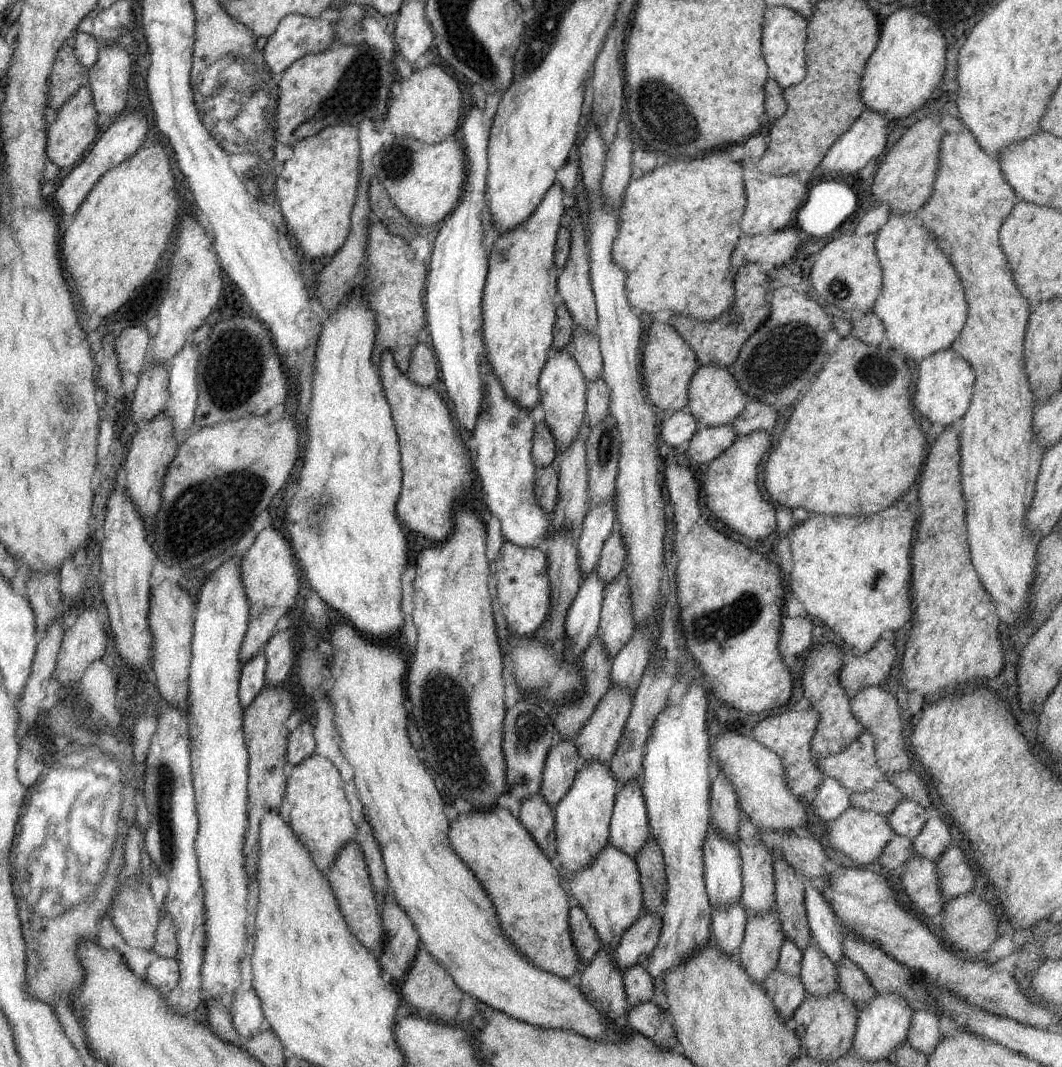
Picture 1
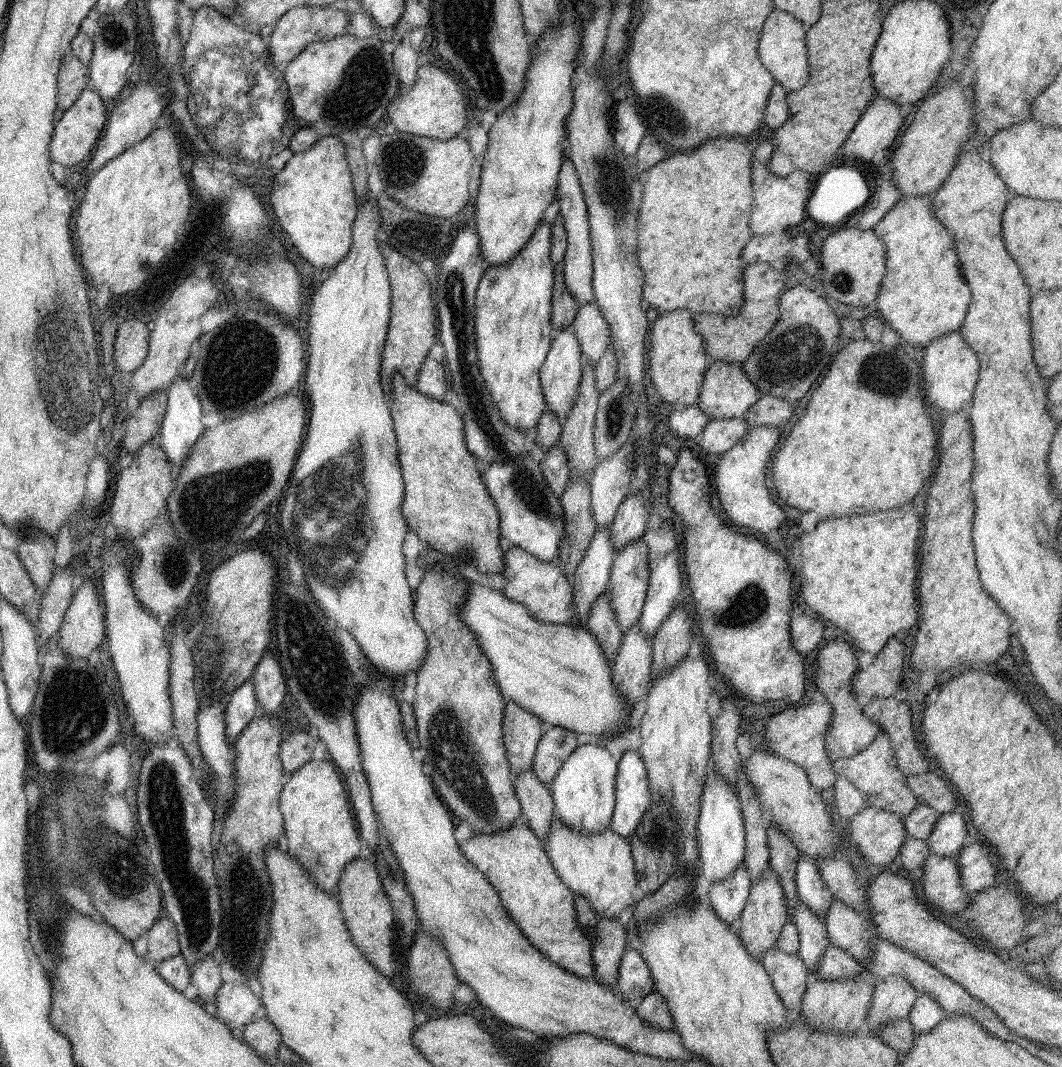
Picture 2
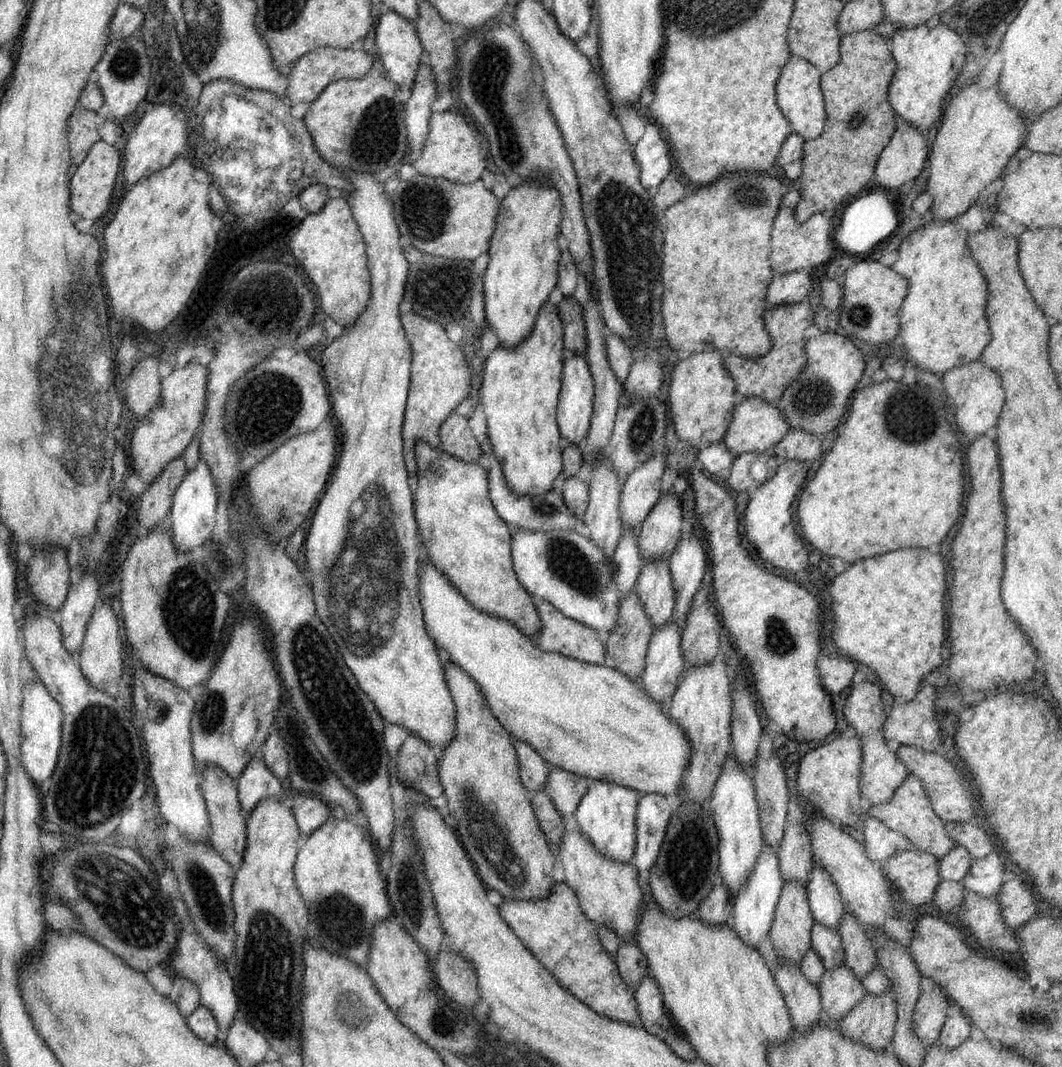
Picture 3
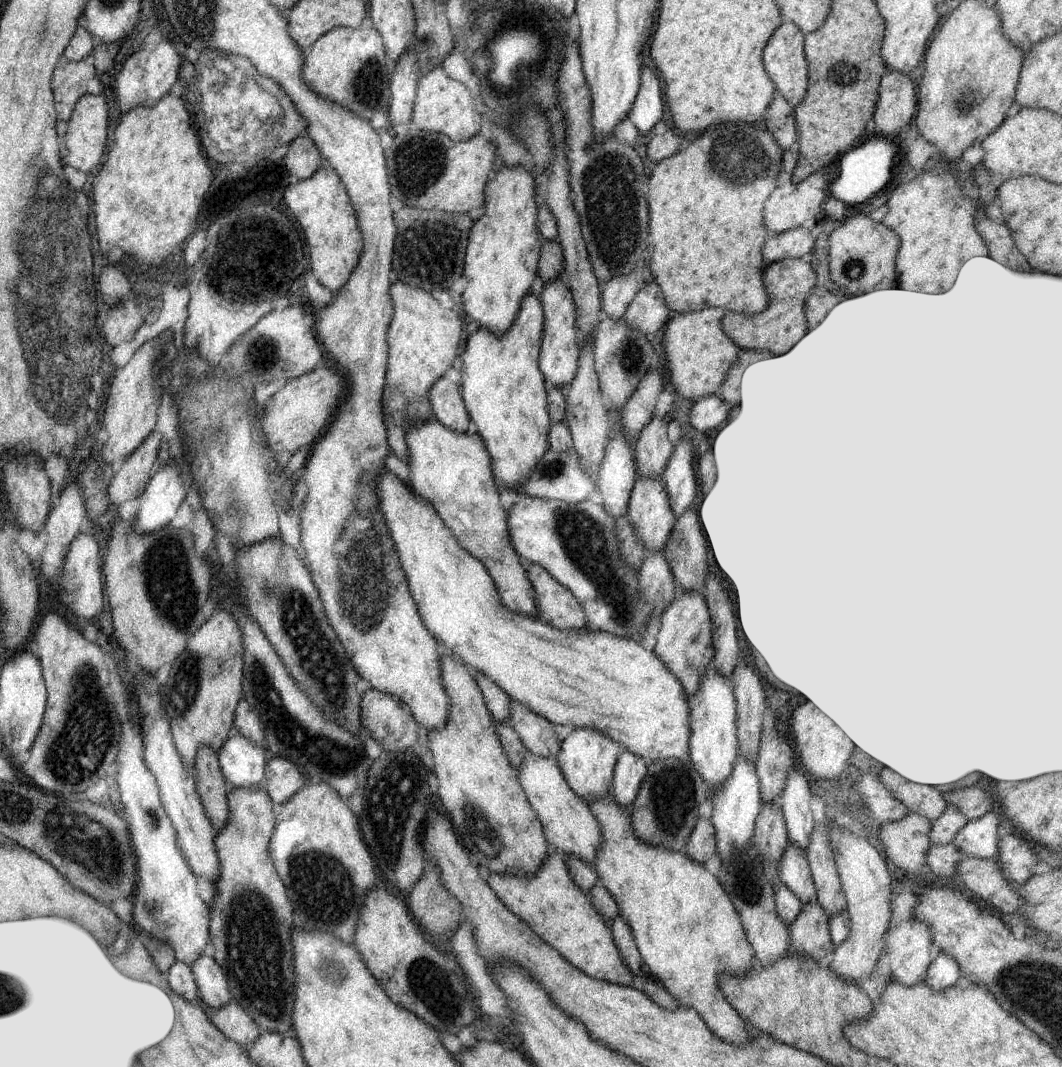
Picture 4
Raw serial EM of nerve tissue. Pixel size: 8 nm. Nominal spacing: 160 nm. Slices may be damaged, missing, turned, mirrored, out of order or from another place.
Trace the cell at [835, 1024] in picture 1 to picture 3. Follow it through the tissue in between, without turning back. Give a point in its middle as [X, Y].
[873, 1022]

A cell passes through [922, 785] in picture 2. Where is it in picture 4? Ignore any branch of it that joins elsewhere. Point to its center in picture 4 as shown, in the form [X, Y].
[974, 802]

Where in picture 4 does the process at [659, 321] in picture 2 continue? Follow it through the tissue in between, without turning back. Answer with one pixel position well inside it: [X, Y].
[698, 354]

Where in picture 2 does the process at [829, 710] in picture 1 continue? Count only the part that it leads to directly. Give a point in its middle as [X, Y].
[850, 733]

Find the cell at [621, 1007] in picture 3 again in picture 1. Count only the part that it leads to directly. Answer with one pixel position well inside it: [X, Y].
[528, 892]

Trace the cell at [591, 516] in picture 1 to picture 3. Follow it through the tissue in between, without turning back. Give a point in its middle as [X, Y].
[643, 489]

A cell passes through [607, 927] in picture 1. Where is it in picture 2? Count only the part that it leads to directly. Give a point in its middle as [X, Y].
[600, 867]

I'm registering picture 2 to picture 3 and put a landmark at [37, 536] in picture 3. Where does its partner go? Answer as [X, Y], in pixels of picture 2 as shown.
[19, 485]

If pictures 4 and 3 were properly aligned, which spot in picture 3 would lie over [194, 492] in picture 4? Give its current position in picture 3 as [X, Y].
[212, 541]

